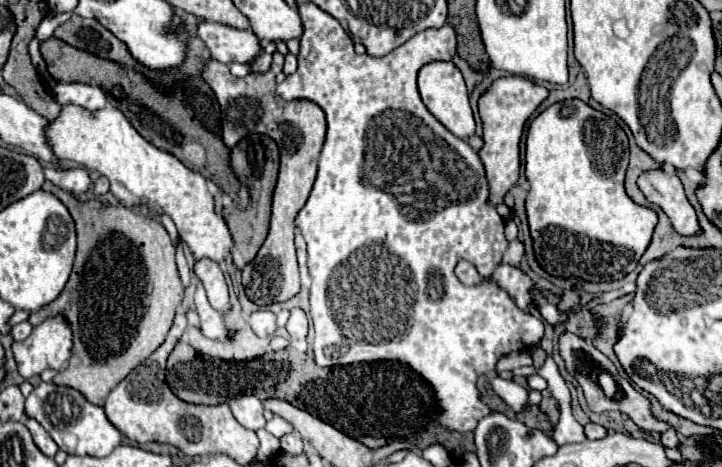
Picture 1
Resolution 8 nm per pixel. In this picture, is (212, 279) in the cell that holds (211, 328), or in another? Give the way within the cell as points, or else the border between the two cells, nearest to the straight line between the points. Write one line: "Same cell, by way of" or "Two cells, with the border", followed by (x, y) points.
Two cells, with the border (197, 282), (202, 283), (209, 303), (217, 311), (224, 314)

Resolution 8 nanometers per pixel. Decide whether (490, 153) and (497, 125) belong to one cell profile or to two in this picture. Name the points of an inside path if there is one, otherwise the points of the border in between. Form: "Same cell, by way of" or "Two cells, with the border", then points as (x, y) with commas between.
Same cell, by way of (497, 139)

